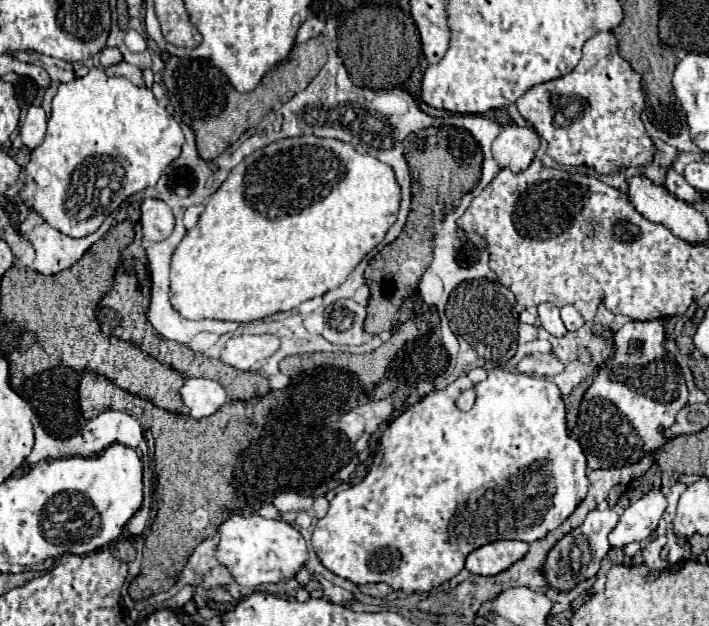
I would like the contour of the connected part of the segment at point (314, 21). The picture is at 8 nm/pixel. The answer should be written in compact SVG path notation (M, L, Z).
M310 15L305 19L305 23L299 27L295 41L297 41L297 43L305 43L305 41L309 41L311 37L319 37L321 31L323 31L323 27L325 27L325 23L323 23L322 19L318 16Z

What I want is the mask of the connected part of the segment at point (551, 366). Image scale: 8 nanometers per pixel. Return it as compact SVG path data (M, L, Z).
M533 353L517 363L517 371L535 377L555 377L565 371L565 365L553 353Z

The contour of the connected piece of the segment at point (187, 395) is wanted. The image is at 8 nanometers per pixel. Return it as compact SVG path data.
M187 379L181 387L181 397L195 419L209 417L227 403L225 389L213 379Z

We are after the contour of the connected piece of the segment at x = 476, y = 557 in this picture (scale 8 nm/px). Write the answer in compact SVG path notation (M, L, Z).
M495 541L469 553L465 569L473 575L497 575L515 565L527 551L529 545L523 541Z

